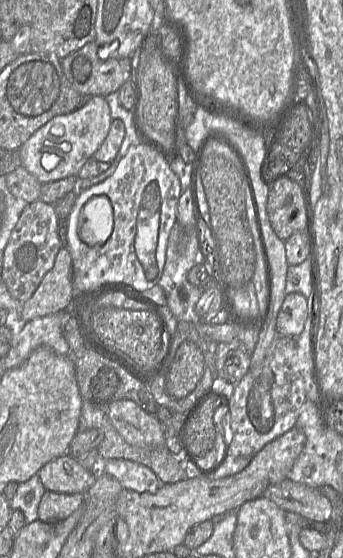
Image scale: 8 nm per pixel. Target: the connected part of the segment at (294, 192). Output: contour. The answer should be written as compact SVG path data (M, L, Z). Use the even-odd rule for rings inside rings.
M288 176L269 184L267 214L277 236L286 240L296 232L305 232L311 219L305 191Z

